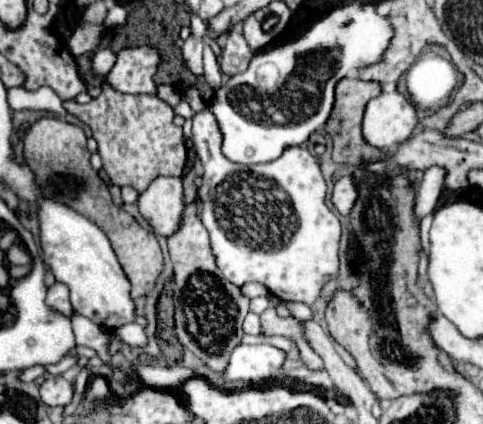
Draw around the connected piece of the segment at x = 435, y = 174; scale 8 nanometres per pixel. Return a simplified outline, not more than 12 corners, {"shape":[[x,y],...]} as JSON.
{"shape":[[429,168],[419,182],[415,216],[435,210],[443,188],[443,168]]}

